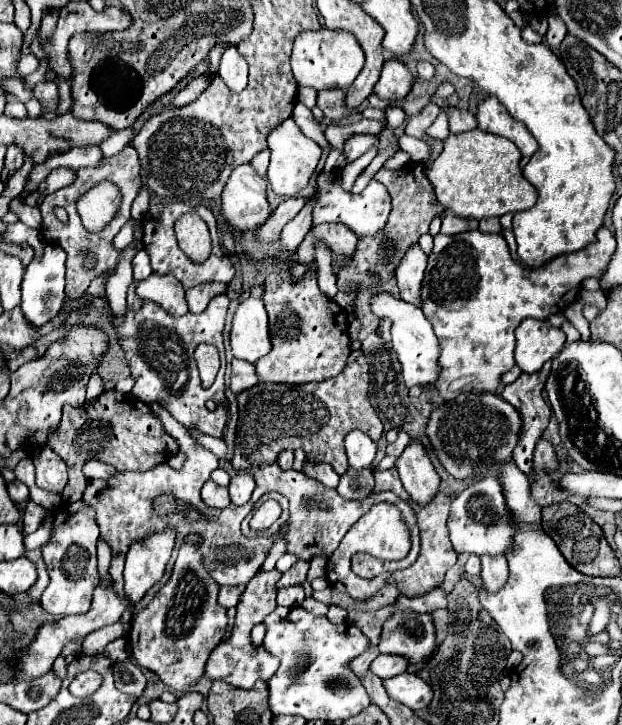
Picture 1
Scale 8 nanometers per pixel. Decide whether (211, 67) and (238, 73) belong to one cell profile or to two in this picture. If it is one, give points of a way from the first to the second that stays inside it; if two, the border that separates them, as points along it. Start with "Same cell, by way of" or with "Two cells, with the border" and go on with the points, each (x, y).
Two cells, with the border (218, 74), (219, 64), (222, 55), (224, 54), (224, 51), (226, 51), (226, 49), (228, 49), (228, 47), (231, 46)

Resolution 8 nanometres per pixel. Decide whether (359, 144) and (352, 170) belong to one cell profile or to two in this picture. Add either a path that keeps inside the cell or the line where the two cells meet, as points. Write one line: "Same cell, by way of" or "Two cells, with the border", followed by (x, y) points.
Two cells, with the border (347, 163), (351, 163), (364, 155), (371, 146), (378, 145)

